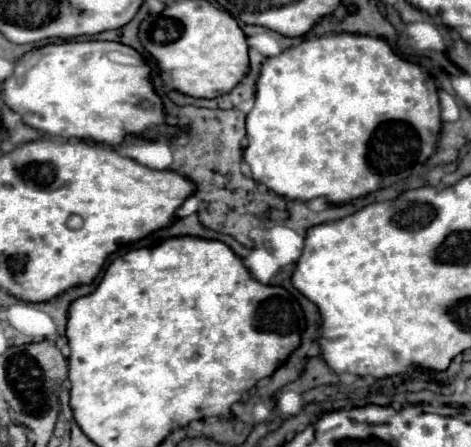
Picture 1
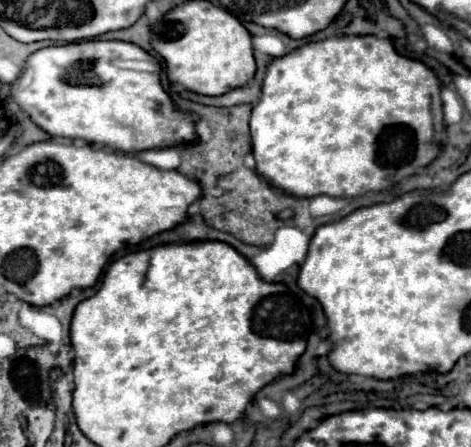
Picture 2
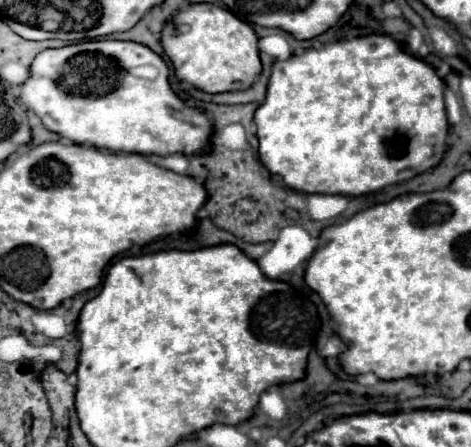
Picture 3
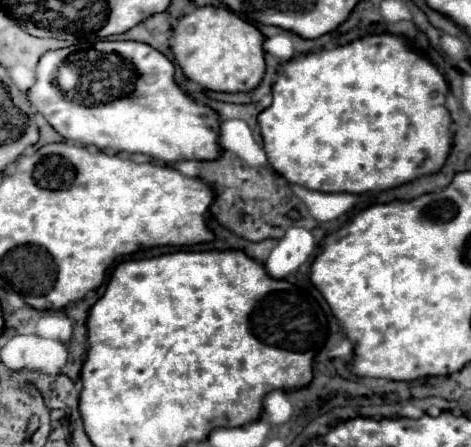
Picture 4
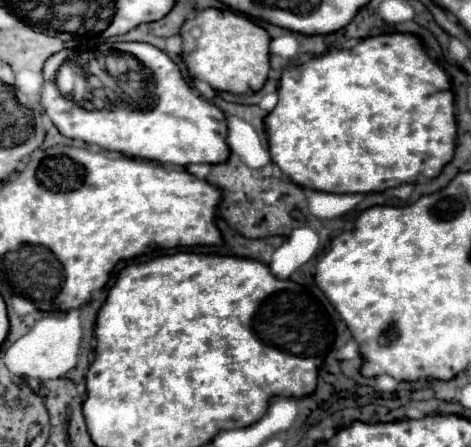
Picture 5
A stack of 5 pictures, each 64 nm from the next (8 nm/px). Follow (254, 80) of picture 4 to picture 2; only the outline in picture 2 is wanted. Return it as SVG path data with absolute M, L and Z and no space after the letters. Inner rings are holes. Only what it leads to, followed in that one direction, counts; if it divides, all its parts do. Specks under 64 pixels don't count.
M184 2L172 8L152 30L154 50L166 58L168 78L184 88L220 96L246 86L256 74L256 60L250 32L228 10L212 2Z

